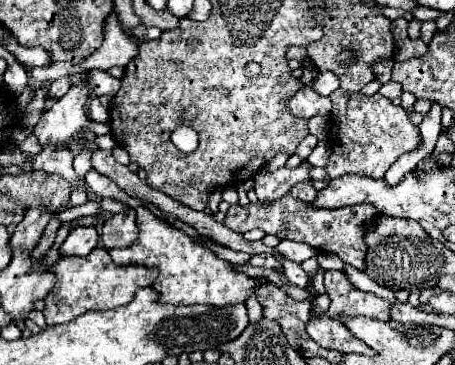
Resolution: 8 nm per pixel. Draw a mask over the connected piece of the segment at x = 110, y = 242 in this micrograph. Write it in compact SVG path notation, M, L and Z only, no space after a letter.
M125 209L125 213L115 213L101 227L101 245L105 249L127 247L137 241L135 209Z

